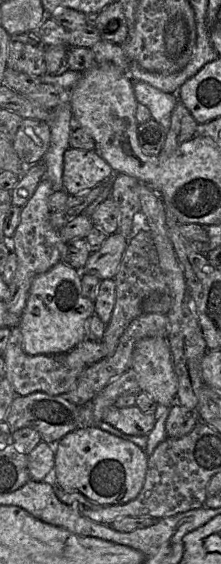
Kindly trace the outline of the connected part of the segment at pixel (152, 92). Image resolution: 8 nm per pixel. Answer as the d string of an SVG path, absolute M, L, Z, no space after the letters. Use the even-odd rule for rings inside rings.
M133 81L133 89L138 103L145 105L152 118L165 129L171 126L171 114L178 102L176 94L165 93L147 83Z

